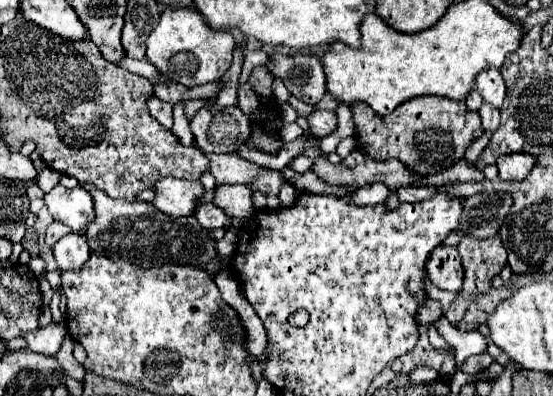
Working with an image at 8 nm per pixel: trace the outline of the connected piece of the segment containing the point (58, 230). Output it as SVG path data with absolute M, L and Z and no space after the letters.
M53 221L49 227L47 227L47 231L45 231L45 243L51 247L53 243L57 243L63 235L67 235L71 229L69 227L65 227L65 223L61 223L61 221Z

